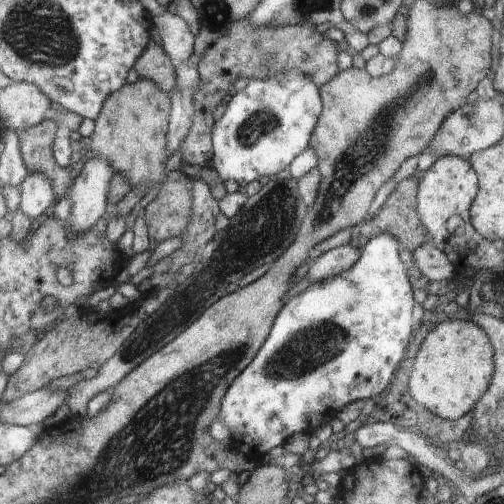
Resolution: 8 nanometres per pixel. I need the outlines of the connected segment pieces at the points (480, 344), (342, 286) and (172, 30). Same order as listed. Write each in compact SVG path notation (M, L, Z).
M450 319L440 323L426 336L418 354L416 354L414 365L406 375L412 399L421 409L424 406L424 409L428 409L443 420L461 419L468 410L472 411L472 408L475 408L474 404L481 401L492 385L492 374L496 373L496 360L492 360L493 346L490 344L485 331L472 320Z
M388 232L377 234L360 251L360 257L352 268L334 276L329 280L312 283L304 292L286 301L281 312L273 323L272 330L264 345L256 354L250 366L235 379L230 393L226 396L221 422L230 430L231 439L224 442L226 448L240 452L248 460L258 462L270 454L270 450L276 450L278 446L286 446L290 437L299 431L313 433L317 428L322 430L322 425L331 421L341 410L346 410L351 402L362 402L362 399L384 398L384 394L390 391L391 384L395 379L403 376L402 362L406 362L406 354L410 354L410 342L414 342L415 333L419 330L418 318L414 318L414 310L418 310L418 294L414 294L414 288L410 284L408 270L410 266L402 262L403 247Z
M168 10L154 18L154 25L158 26L163 40L162 46L173 60L182 62L192 58L196 50L197 36L184 18Z

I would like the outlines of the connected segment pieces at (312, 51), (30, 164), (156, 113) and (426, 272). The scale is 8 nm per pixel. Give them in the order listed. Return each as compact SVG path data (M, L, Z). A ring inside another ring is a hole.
M247 18L234 26L234 29L221 41L216 42L203 57L199 70L201 80L196 92L196 120L190 136L182 146L183 164L208 167L213 162L215 147L213 131L216 126L214 112L226 98L228 90L235 86L234 78L268 79L275 72L295 71L309 77L318 88L326 85L338 70L336 64L336 44L314 30L313 24L307 26L289 25L283 28L252 27Z
M50 117L44 123L20 132L22 153L29 173L43 173L53 183L57 201L70 196L75 184L74 170L62 167L54 153L59 125Z
M139 79L135 84L127 84L113 96L108 98L101 117L96 120L96 129L91 145L92 158L104 158L111 161L111 166L123 173L132 187L145 186L148 190L161 185L168 176L168 128L170 128L170 112L172 112L172 100L165 94L157 83L149 79Z
M433 244L423 245L413 252L419 272L431 283L449 280L456 272L448 256Z

